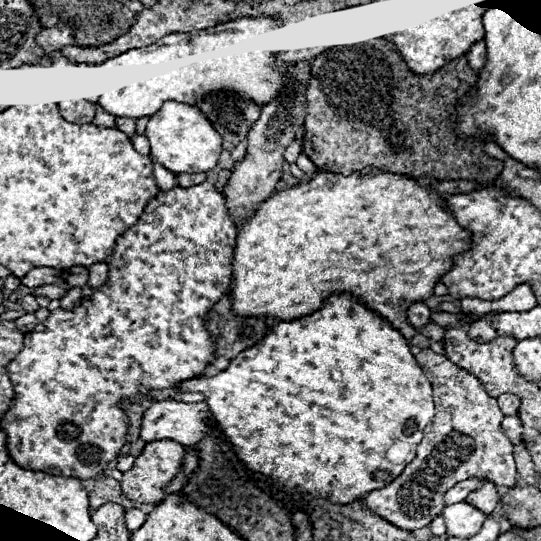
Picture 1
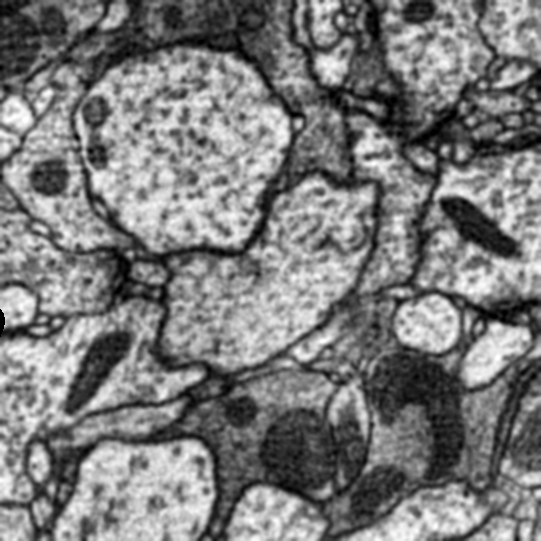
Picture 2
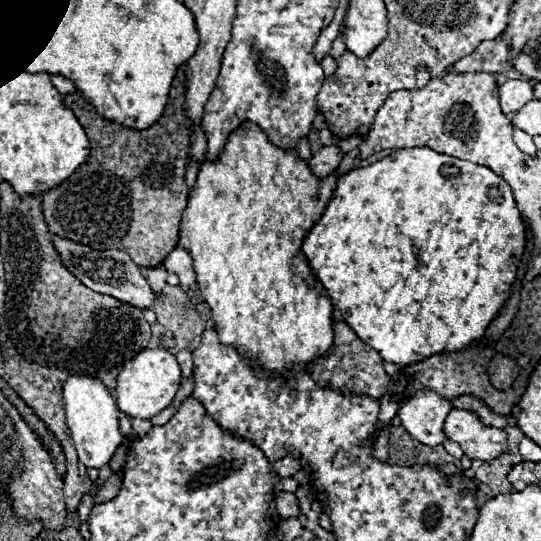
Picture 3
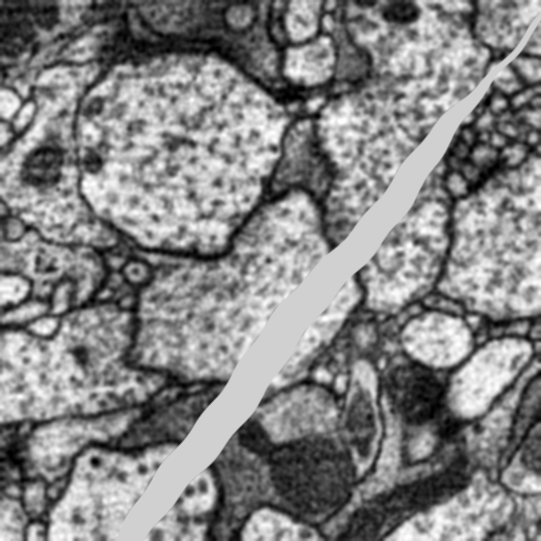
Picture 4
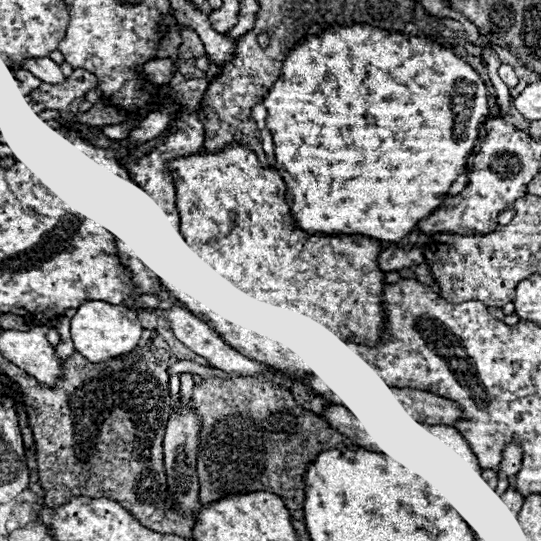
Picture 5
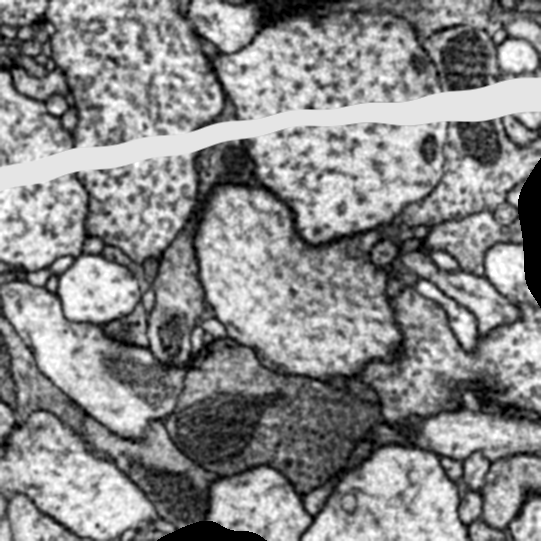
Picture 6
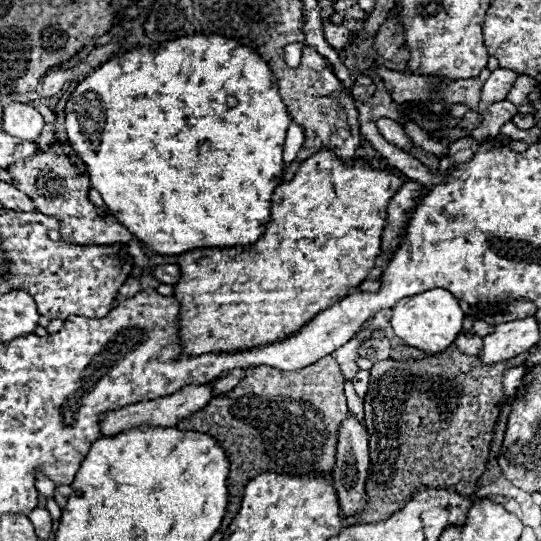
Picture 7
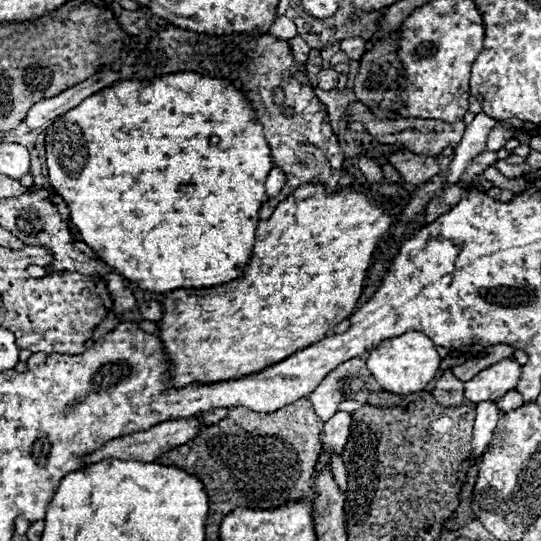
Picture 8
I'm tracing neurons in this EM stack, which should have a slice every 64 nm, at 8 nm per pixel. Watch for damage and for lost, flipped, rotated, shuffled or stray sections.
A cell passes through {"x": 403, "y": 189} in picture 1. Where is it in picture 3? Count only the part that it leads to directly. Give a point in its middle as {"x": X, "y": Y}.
{"x": 245, "y": 218}

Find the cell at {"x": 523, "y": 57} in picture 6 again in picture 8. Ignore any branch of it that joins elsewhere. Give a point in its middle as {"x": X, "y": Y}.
{"x": 11, "y": 159}

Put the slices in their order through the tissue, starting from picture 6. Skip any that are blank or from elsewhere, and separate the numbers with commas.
6, 1, 4, 3, 2, 5, 7, 8

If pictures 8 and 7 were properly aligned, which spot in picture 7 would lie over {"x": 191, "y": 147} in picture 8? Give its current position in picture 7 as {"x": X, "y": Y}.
{"x": 208, "y": 108}

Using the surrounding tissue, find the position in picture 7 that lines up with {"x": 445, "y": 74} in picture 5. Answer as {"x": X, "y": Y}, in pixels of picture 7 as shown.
{"x": 109, "y": 89}

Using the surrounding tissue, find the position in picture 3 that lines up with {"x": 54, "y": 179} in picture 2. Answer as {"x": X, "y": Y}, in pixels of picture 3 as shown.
{"x": 453, "y": 122}

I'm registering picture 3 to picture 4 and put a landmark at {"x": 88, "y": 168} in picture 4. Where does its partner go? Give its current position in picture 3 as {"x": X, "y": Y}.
{"x": 443, "y": 163}

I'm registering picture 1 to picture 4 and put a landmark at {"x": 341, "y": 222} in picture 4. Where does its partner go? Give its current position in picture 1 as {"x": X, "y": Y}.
{"x": 208, "y": 271}

